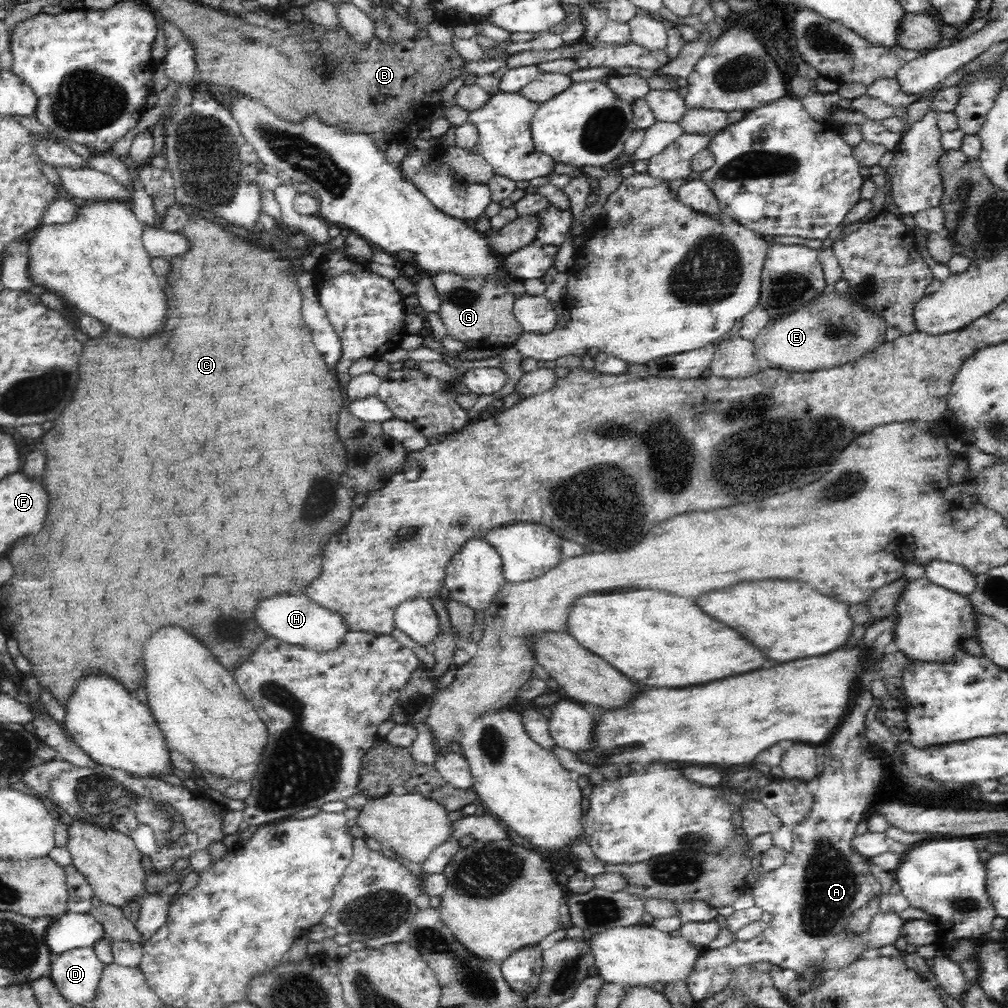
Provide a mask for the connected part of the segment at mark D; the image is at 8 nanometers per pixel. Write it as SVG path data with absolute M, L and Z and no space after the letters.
M93 947L72 948L52 958L49 978L66 1001L84 1006L94 1000L104 966Z

